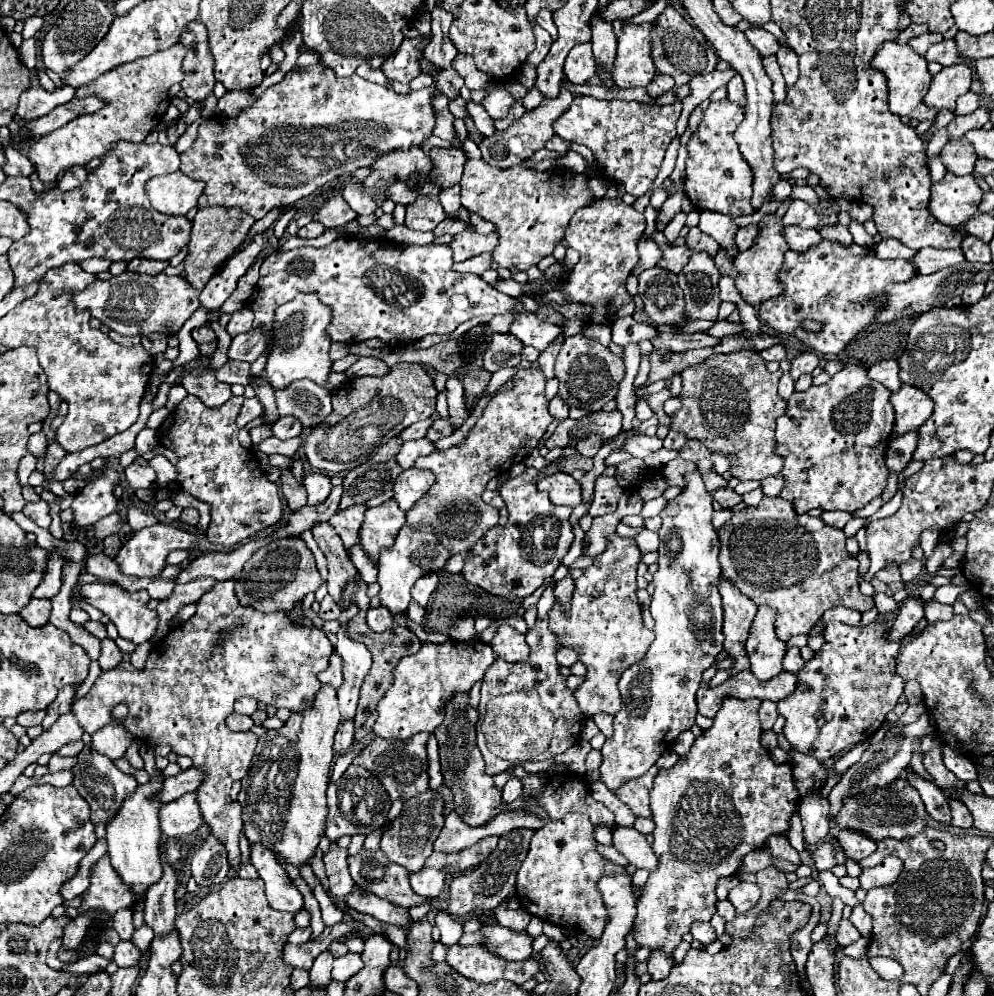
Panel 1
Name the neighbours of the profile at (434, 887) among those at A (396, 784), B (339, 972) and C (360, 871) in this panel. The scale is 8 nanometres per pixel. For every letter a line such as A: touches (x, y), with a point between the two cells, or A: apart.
A: apart
B: apart
C: touches (414, 891)

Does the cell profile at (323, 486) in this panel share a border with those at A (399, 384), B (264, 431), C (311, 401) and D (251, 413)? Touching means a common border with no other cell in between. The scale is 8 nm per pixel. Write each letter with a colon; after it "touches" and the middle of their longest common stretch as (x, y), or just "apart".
A: touches (323, 472)
B: apart
C: apart
D: apart

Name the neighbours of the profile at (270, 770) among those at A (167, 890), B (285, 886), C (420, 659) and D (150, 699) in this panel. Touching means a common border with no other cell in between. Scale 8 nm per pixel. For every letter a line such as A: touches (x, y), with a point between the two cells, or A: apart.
A: apart
B: touches (260, 843)
C: apart
D: touches (311, 701)

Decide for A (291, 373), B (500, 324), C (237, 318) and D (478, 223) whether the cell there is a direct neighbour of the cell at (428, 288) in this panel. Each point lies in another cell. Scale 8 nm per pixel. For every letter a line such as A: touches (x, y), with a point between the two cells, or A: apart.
A: touches (289, 301)
B: touches (511, 319)
C: touches (251, 314)
D: apart

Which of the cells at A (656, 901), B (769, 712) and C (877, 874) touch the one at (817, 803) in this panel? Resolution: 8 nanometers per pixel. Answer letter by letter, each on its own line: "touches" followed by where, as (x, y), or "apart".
A: touches (798, 804)
B: apart
C: apart

